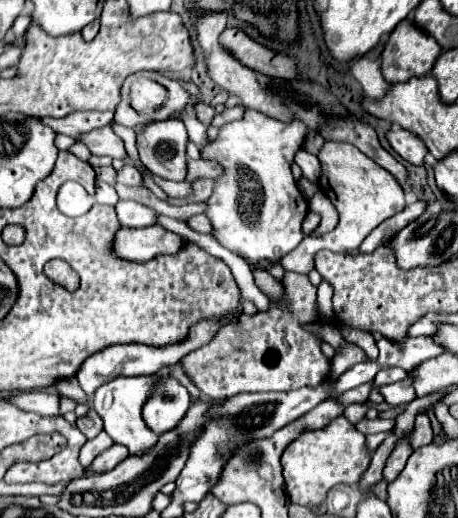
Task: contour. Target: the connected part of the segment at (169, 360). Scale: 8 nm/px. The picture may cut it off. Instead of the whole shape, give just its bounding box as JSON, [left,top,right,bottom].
[76,320,222,396]

